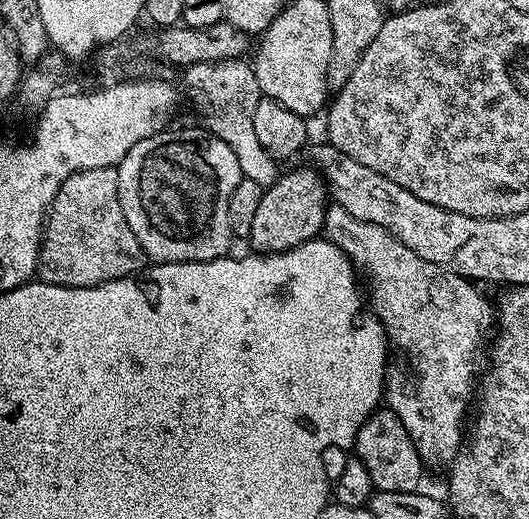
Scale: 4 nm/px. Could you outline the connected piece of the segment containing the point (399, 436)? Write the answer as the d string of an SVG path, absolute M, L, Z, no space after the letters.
M378 408L359 428L355 443L355 457L367 468L374 490L411 492L420 487L423 455L413 443L413 437L388 408Z

